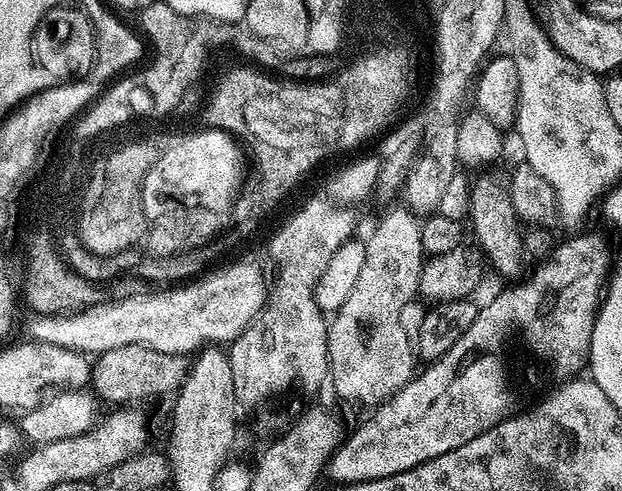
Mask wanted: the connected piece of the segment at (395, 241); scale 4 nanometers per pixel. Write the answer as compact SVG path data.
M406 207L392 209L376 225L376 230L366 237L366 260L362 262L362 272L358 274L354 287L346 303L328 321L328 371L330 385L336 388L340 397L348 401L361 401L367 407L375 407L388 400L398 390L411 381L418 365L414 360L414 345L410 333L400 322L400 312L408 305L408 300L417 296L420 288L420 272L426 260L420 238L420 221Z

